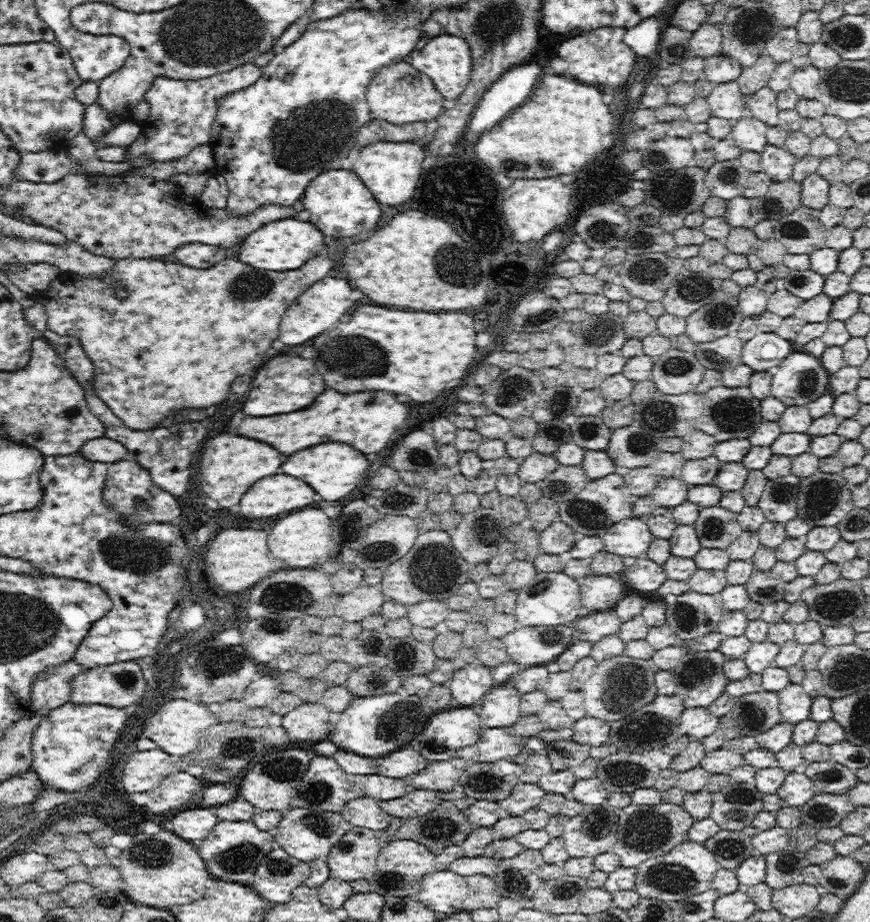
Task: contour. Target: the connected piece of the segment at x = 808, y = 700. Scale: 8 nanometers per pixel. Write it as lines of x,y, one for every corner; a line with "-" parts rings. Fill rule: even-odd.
790,683
777,693
783,722
795,725
809,719
813,698
802,688
801,684

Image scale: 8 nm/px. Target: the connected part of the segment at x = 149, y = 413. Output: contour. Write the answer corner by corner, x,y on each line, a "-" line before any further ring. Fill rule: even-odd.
123,258
116,259
112,268
99,277
85,277
70,272
70,278
56,275
43,291
36,291
31,295
33,300
44,305
45,312
48,315
47,329
52,330
60,336
77,336
86,356
93,364
93,388
95,393
114,411
114,414
122,422
132,430
152,430
156,428
164,418
170,418
178,412
184,412
188,408
208,408
214,404
220,404
222,400
226,400
226,396
230,394
230,386
234,382
234,378
244,376
254,372
254,368
258,368
266,356
266,350
272,346
272,342
278,338
278,326
282,320
283,313
286,308
294,302
302,291
308,290
312,284
324,278
332,268
332,262
328,258
314,258
310,262
306,262
306,266
297,268
296,270
274,271
270,270
254,270
252,266
240,262
240,260
230,260
225,258
222,262
218,262
212,268
206,270
196,270
196,268
188,268
184,264
178,262
159,260
156,258
-
118,288
126,288
127,297
120,298
116,295

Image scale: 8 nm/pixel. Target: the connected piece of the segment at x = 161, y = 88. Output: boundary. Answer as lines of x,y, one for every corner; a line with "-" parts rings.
248,63
200,80
159,77
145,94
146,103
150,103
150,115
140,121
142,132
126,147
124,160
131,162
134,157
145,156
154,161
167,161
186,156
195,146
210,144
218,99
254,84
260,76
262,69

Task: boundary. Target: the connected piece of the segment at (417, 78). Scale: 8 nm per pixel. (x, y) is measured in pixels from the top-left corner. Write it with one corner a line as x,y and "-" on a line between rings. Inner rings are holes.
409,59
386,66
370,81
370,88
366,94
368,106
372,110
371,119
382,119
396,125
438,119
445,111
442,107
444,99
432,80
420,70
414,69

